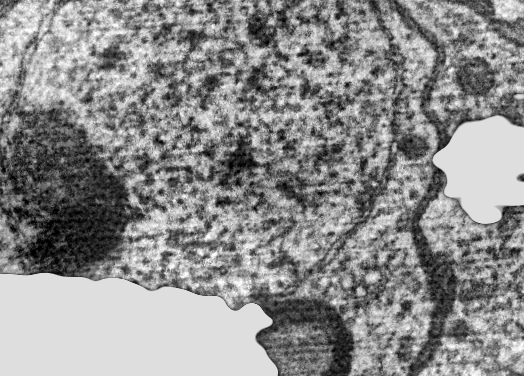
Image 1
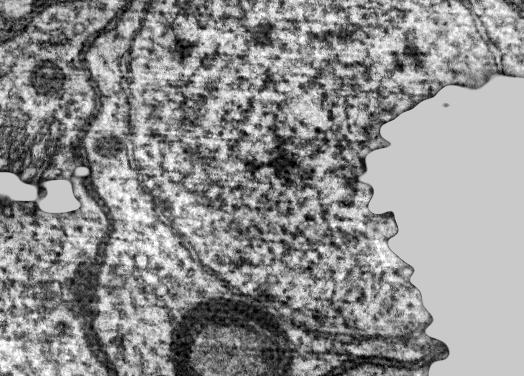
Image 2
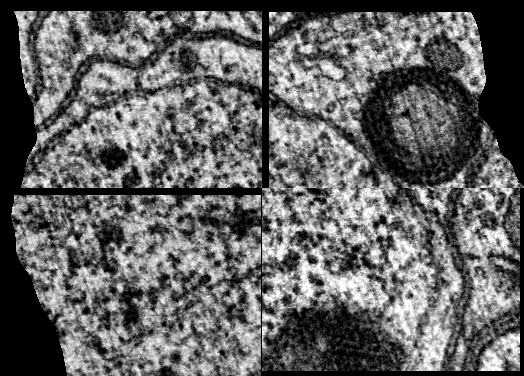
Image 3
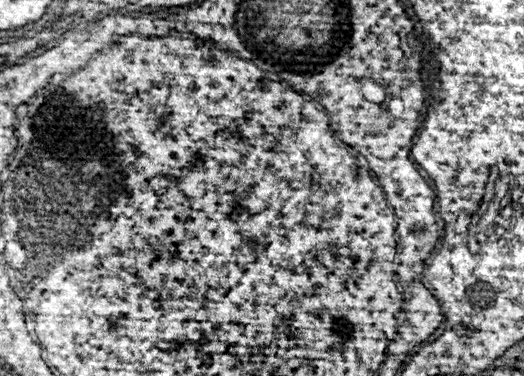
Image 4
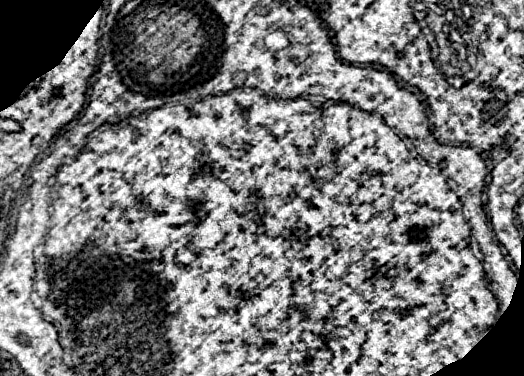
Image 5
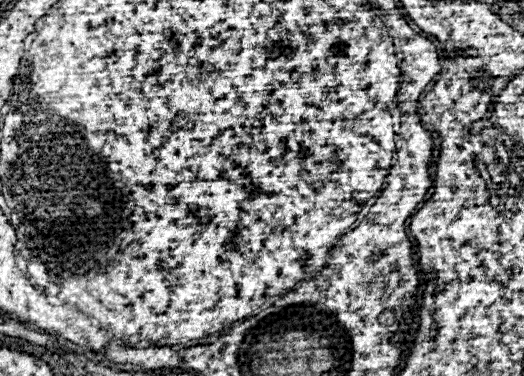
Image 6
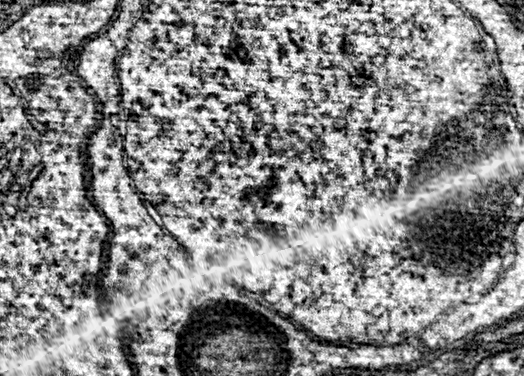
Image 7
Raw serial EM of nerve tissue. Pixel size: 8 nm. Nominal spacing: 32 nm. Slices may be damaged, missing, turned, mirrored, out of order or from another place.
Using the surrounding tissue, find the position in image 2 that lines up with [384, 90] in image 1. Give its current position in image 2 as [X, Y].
[139, 90]

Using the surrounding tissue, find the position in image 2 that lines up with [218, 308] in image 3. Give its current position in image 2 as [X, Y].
[361, 119]

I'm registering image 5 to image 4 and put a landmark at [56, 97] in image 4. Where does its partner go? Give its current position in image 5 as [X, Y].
[51, 266]

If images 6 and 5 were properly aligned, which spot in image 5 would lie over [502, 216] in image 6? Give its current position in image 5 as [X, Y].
[415, 0]

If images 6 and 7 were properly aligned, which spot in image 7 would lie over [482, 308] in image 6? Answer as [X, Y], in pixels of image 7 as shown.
[36, 311]

